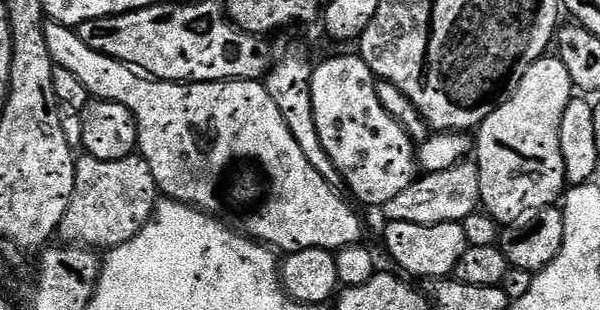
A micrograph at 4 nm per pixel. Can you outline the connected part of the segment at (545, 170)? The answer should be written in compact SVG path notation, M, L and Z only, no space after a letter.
M544 56L532 63L513 94L477 127L476 165L480 176L480 206L498 223L516 220L516 216L532 212L532 208L555 205L565 195L568 183L564 172L564 152L560 152L560 120L564 120L564 108L568 108L575 94L568 68L564 68L564 64L556 56Z

